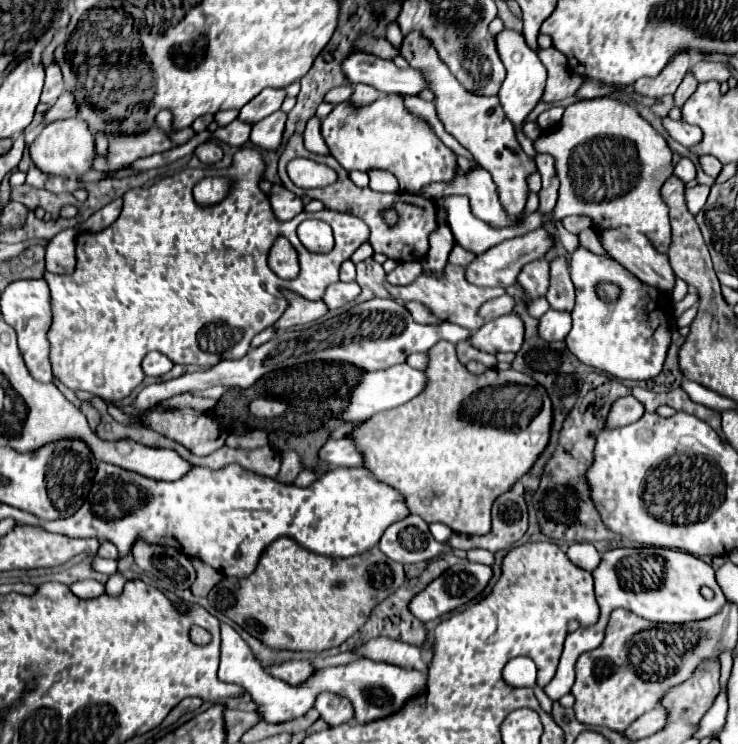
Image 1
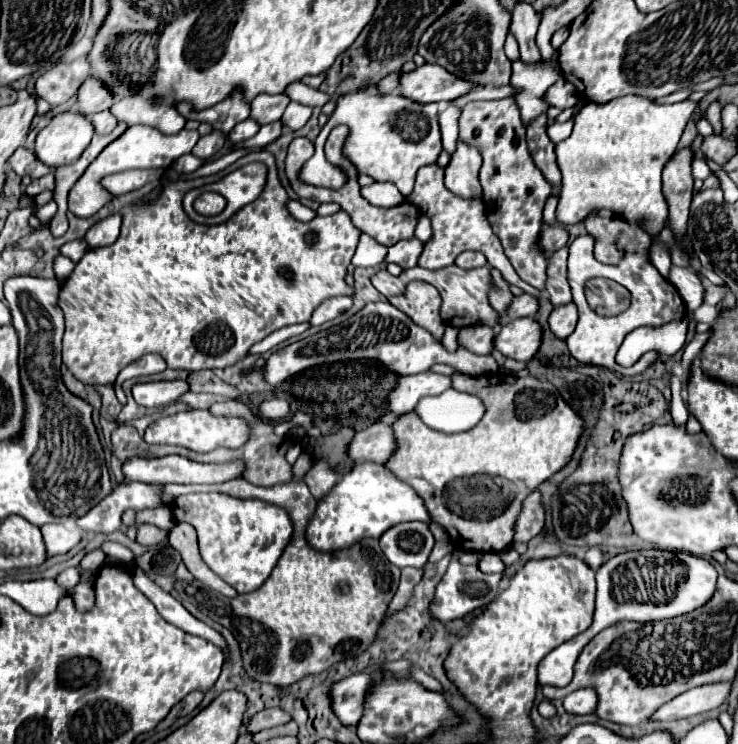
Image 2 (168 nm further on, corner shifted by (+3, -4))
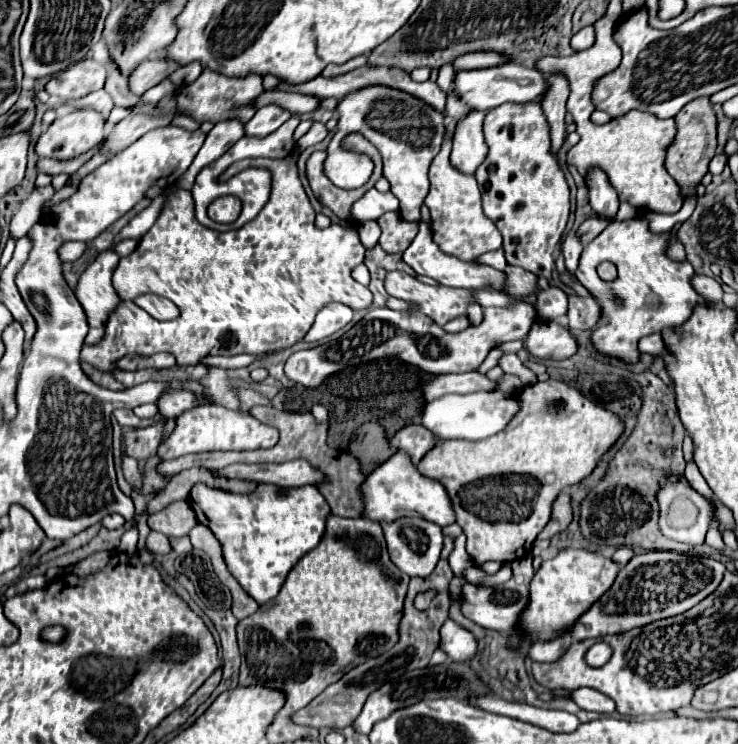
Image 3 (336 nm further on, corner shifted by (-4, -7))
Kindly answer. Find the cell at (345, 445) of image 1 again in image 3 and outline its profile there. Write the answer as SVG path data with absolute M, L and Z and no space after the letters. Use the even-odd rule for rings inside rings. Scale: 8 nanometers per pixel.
M406 425L400 431L396 431L396 435L390 439L390 445L408 453L408 457L412 457L412 463L416 465L424 457L424 453L434 447L436 441L438 437L432 435L426 427Z

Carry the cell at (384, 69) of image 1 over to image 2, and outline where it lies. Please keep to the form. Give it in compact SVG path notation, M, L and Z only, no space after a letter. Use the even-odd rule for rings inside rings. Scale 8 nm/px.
M425 64L411 74L401 74L401 94L419 104L451 102L473 92L475 88L477 86L473 82L459 78L437 64Z

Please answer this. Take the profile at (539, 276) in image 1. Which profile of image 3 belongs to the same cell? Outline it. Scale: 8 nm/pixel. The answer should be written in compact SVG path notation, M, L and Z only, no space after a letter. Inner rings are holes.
M504 103L490 109L484 117L484 139L490 151L476 171L476 181L482 191L484 213L504 237L506 261L550 281L554 251L570 213L570 191L556 157L550 155L548 121L540 103Z

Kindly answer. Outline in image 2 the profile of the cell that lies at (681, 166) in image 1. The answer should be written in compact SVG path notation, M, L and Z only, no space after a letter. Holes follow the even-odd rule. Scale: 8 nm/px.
M695 158L695 160L693 160L693 176L705 180L709 174L711 174L711 170L709 170L709 166L707 166L707 160L705 160L705 158Z

